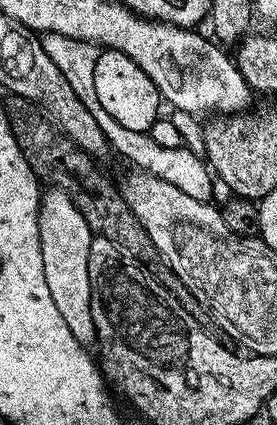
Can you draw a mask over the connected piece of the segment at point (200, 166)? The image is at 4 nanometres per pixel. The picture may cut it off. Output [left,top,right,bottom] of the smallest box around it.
[40,32,214,201]

